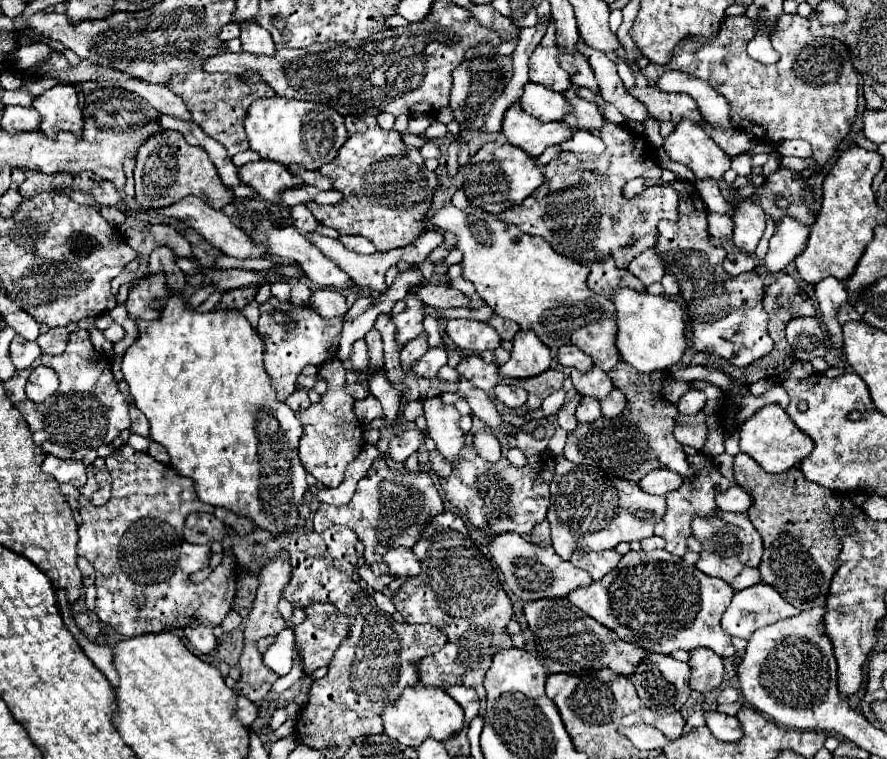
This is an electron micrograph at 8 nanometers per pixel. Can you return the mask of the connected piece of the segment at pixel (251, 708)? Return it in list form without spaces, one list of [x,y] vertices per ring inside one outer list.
[[[238,696],[238,706],[236,706],[236,718],[244,724],[244,726],[250,726],[256,718],[258,710],[256,710],[256,704],[250,702],[248,698],[244,696]]]

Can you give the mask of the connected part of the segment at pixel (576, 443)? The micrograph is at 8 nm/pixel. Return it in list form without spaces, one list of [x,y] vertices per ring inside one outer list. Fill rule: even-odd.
[[[624,361],[618,362],[610,370],[610,378],[614,386],[626,394],[628,412],[614,420],[600,418],[598,422],[578,424],[576,430],[568,434],[564,446],[564,458],[576,464],[598,466],[600,470],[618,478],[626,478],[630,482],[640,482],[652,468],[668,468],[692,480],[694,470],[688,464],[682,446],[672,436],[674,418],[678,414],[674,404],[688,390],[686,382],[674,380],[668,372],[640,374]],[[642,436],[644,436],[644,446],[642,446]]]

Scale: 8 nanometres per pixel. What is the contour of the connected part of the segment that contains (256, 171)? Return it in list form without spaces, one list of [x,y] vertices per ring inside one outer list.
[[[258,160],[244,164],[240,168],[240,180],[248,186],[252,186],[260,198],[278,204],[282,198],[282,192],[288,188],[296,188],[302,184],[302,180],[288,172],[288,168],[282,168],[282,164],[270,164],[268,160]]]

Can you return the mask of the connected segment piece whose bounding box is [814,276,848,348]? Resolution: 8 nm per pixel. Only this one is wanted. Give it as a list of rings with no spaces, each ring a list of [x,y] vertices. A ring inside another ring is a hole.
[[[826,276],[824,280],[820,280],[814,286],[814,290],[816,290],[818,304],[820,304],[822,322],[826,324],[826,328],[832,336],[832,344],[840,348],[842,346],[842,326],[836,320],[836,312],[844,302],[848,302],[846,284],[834,276]]]

